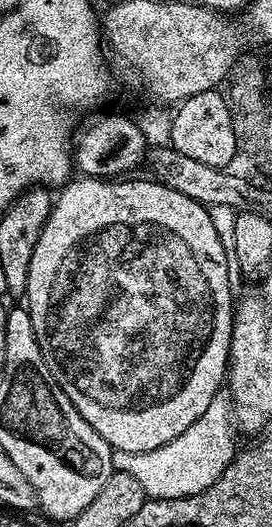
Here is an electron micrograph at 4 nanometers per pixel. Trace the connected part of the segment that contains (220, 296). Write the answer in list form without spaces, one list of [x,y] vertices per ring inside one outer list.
[[[74,177],[57,192],[54,208],[50,210],[40,241],[36,241],[36,250],[32,252],[32,265],[28,265],[24,306],[32,317],[32,325],[52,377],[56,377],[60,389],[68,393],[80,417],[84,417],[84,421],[88,421],[88,425],[92,425],[92,429],[96,429],[96,433],[100,433],[114,451],[148,453],[180,437],[180,433],[184,433],[184,429],[188,429],[188,425],[192,425],[192,421],[196,421],[196,417],[212,405],[212,397],[223,390],[228,379],[235,304],[232,295],[230,299],[232,286],[228,281],[227,258],[221,245],[224,235],[218,232],[210,216],[213,214],[192,197],[184,197],[184,193],[176,193],[176,189],[168,189],[168,185],[153,178],[134,178],[138,177],[126,177],[121,181]]]

